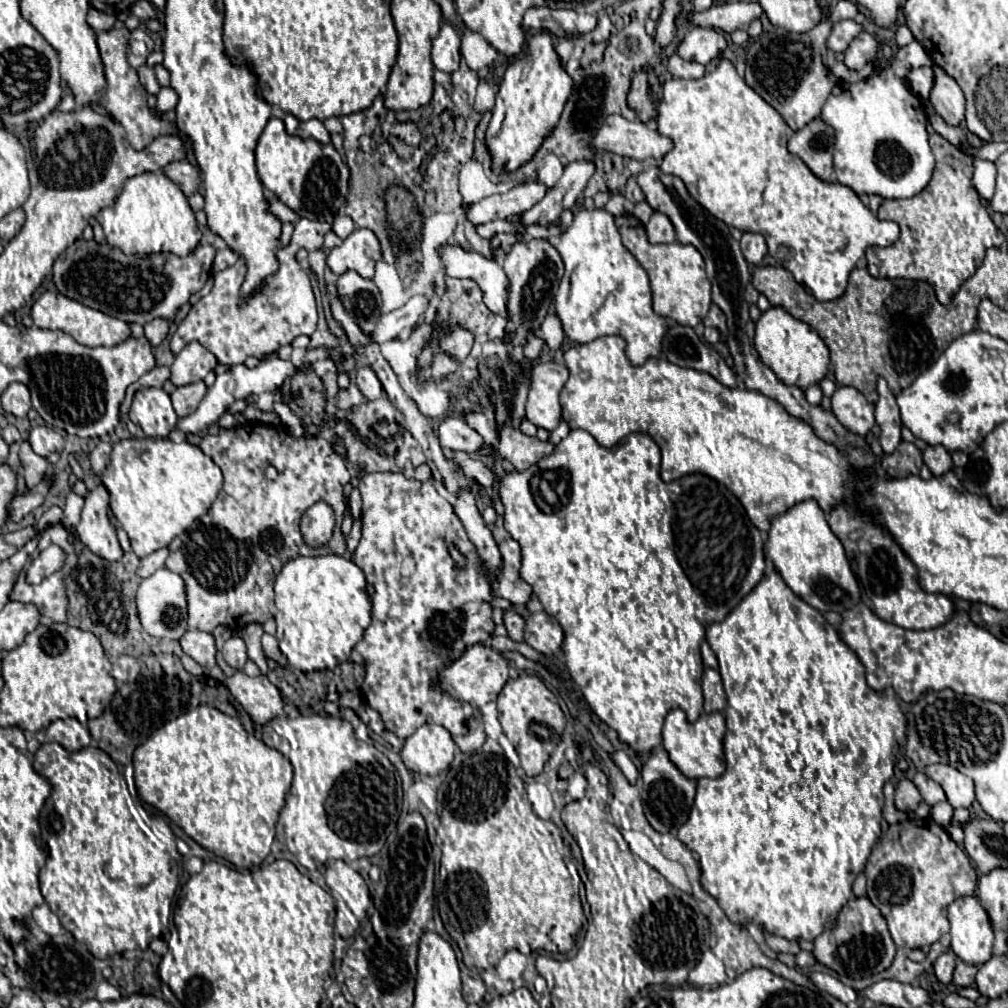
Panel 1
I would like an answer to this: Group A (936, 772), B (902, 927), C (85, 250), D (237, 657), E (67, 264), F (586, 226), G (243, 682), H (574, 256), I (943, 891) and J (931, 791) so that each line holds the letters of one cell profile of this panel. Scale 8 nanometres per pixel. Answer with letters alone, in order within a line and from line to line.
A
B I
C E
D
F H
G
J

